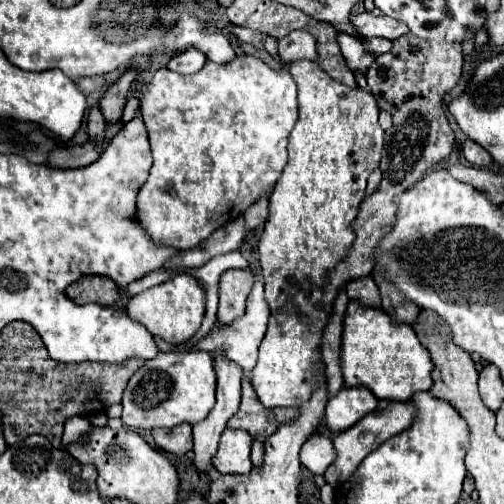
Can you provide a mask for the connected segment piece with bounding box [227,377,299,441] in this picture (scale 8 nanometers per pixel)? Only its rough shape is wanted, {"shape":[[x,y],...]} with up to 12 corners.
{"shape":[[243,377],[239,411],[229,429],[267,441],[279,425],[299,417],[297,407],[267,409]]}

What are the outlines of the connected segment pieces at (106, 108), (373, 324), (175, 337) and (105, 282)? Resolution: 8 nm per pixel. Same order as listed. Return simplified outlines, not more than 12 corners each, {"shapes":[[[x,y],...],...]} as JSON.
{"shapes":[[[129,67],[101,97],[107,123],[119,123],[135,67]],[[349,301],[347,387],[409,401],[433,361],[413,327]],[[181,273],[131,297],[127,313],[151,335],[187,343],[205,289]],[[87,275],[67,287],[75,303],[113,305],[121,297],[109,277]]]}

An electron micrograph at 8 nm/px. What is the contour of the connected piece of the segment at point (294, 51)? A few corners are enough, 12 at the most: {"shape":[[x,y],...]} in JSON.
{"shape":[[291,31],[277,39],[279,61],[289,65],[299,59],[315,61],[315,37]]}

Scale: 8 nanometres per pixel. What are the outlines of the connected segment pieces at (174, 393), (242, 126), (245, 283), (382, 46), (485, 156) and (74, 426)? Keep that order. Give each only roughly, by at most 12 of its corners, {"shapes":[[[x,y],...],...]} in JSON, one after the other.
{"shapes":[[[159,353],[129,379],[123,423],[195,425],[215,405],[213,357]],[[159,69],[137,221],[195,249],[287,163],[297,85]],[[227,269],[219,281],[219,323],[245,311],[251,269]],[[363,39],[363,43],[375,55],[391,51],[391,41]],[[463,143],[463,155],[471,165],[489,167],[493,163],[479,143]],[[76,415],[67,419],[63,431],[63,449],[83,441],[91,423]]]}

